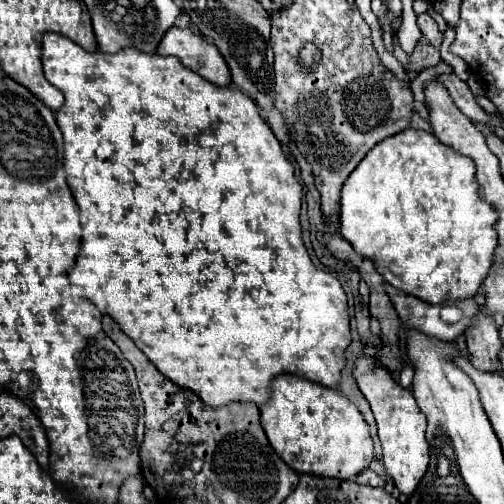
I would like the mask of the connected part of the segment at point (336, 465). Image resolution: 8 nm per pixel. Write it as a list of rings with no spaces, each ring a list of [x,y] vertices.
[[[279,374],[271,382],[271,398],[259,410],[263,430],[271,446],[275,448],[275,452],[279,452],[283,462],[287,462],[287,466],[295,468],[299,474],[315,472],[317,476],[335,476],[341,480],[349,480],[363,468],[369,468],[369,462],[373,460],[373,440],[369,434],[369,426],[355,404],[339,390],[319,386],[297,374]]]

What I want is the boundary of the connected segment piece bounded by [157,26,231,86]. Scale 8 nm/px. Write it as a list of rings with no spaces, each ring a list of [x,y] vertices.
[[[169,28],[157,46],[157,54],[177,56],[187,68],[217,86],[227,86],[231,82],[229,68],[219,50],[189,28]]]

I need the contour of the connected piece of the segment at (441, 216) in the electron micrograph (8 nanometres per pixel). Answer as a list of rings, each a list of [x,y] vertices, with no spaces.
[[[407,128],[391,138],[385,138],[383,142],[375,144],[367,156],[359,162],[359,166],[349,174],[349,180],[343,184],[341,188],[341,208],[339,208],[339,216],[341,216],[341,236],[355,248],[357,254],[369,258],[377,272],[397,290],[403,290],[405,294],[417,296],[429,304],[441,304],[447,300],[461,300],[461,298],[473,298],[481,286],[481,282],[485,280],[487,272],[491,270],[493,264],[493,256],[495,256],[495,248],[497,248],[497,230],[495,230],[495,222],[497,222],[497,212],[491,208],[491,204],[483,202],[479,196],[479,188],[477,188],[477,180],[475,180],[475,164],[471,158],[463,156],[461,152],[449,148],[447,144],[439,142],[431,132],[425,130],[415,130],[415,128]]]

